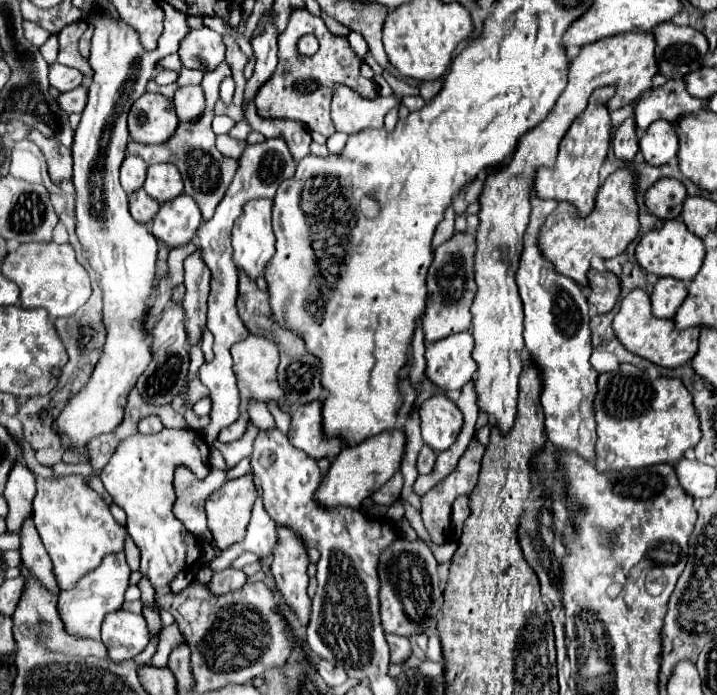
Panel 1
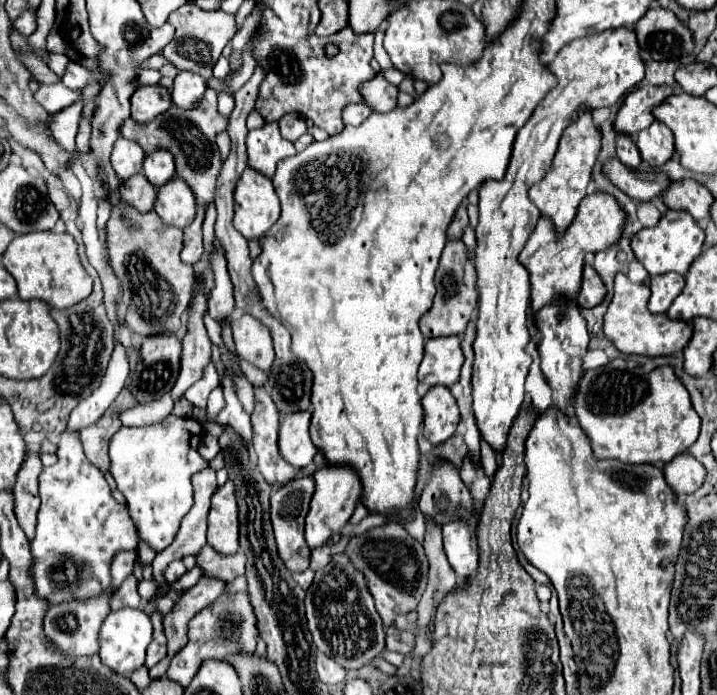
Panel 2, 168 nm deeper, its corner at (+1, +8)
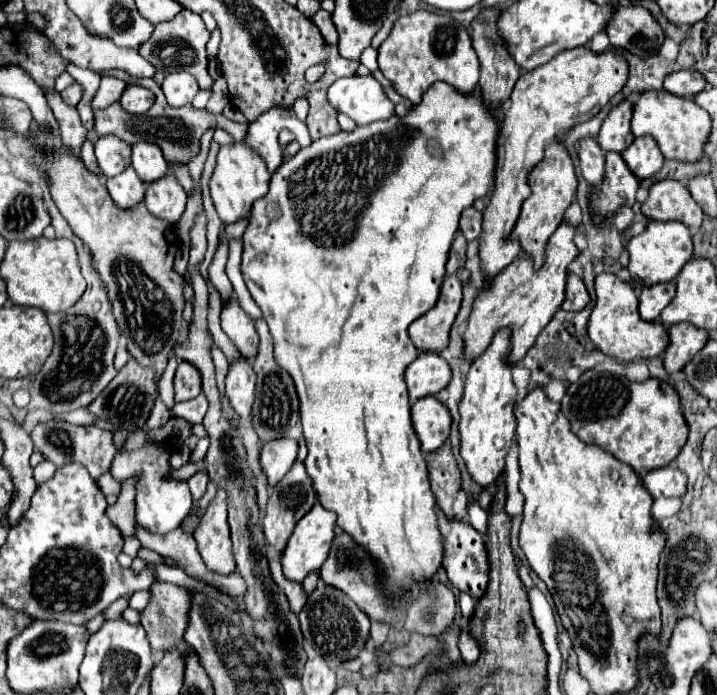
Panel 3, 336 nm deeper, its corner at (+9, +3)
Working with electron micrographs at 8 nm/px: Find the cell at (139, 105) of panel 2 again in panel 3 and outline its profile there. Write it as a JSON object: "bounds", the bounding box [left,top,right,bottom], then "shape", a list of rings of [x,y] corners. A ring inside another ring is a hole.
{"bounds":[119,86,155,114],"shape":[[[127,86],[127,90],[123,92],[119,102],[121,102],[123,110],[127,110],[129,114],[143,114],[153,106],[155,96],[151,90],[143,88],[143,86]]]}

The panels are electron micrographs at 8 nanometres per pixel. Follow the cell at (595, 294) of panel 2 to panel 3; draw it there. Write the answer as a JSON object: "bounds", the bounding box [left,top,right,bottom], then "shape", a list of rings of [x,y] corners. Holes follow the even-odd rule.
{"bounds":[563,274,591,310],"shape":[[[577,274],[567,276],[567,292],[565,292],[565,302],[563,310],[583,310],[591,302],[591,296],[585,288],[585,282]]]}

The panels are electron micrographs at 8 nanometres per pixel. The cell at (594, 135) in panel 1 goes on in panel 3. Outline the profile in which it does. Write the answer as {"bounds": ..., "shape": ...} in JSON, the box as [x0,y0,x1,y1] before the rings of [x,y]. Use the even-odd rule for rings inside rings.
{"bounds":[511,140,577,270],"shape":[[[553,140],[551,144],[545,146],[545,158],[535,166],[535,170],[531,170],[529,186],[531,186],[531,196],[521,206],[521,214],[513,228],[511,238],[517,238],[521,242],[521,248],[533,256],[535,270],[539,270],[543,266],[543,254],[545,254],[547,240],[561,224],[565,210],[569,208],[577,192],[575,166],[573,166],[569,150],[565,148],[561,140]]]}

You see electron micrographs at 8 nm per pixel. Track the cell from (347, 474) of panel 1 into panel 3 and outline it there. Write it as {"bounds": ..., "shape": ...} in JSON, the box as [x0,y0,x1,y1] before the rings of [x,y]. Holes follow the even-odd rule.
{"bounds":[281,504,335,582],"shape":[[[315,504],[303,520],[299,520],[299,524],[295,526],[289,542],[287,542],[287,548],[283,550],[283,558],[281,558],[281,564],[283,564],[283,572],[289,580],[293,582],[301,582],[311,570],[317,570],[321,568],[321,564],[325,562],[327,554],[329,554],[329,548],[331,548],[331,542],[335,538],[335,514],[331,514],[329,510],[323,510],[323,506]]]}

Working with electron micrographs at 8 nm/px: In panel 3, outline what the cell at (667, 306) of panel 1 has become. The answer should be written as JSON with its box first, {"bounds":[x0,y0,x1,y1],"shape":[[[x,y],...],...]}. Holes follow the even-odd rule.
{"bounds":[639,282,675,320],"shape":[[[661,282],[643,288],[639,296],[639,314],[643,320],[657,320],[661,310],[673,300],[675,282]]]}

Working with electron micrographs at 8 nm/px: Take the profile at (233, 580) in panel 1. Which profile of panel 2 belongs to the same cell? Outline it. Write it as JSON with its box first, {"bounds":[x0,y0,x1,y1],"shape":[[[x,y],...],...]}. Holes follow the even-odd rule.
{"bounds":[163,577,225,657],"shape":[[[201,577],[197,585],[189,587],[175,599],[173,609],[163,615],[163,633],[167,637],[169,657],[173,657],[187,643],[187,625],[203,607],[211,605],[225,589],[225,583],[213,577]]]}

